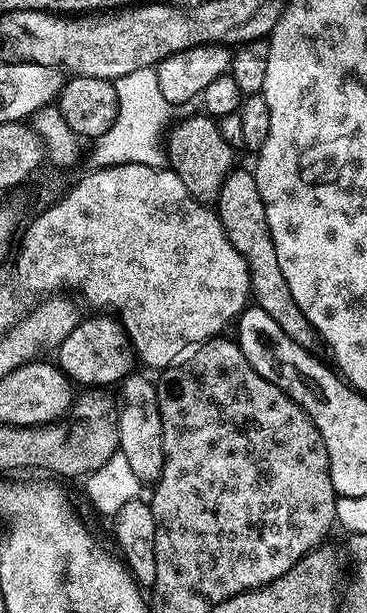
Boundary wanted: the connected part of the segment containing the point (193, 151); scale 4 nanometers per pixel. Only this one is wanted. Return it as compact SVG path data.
M199 114L182 120L176 128L173 126L167 132L167 166L178 177L182 177L182 185L186 185L186 189L196 200L212 205L222 189L222 183L234 169L234 149L226 145L226 137L222 137L219 122L207 114Z

